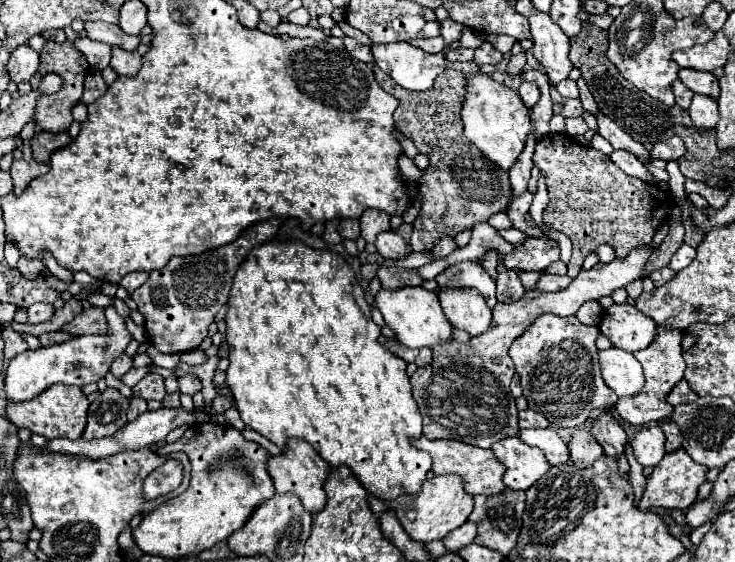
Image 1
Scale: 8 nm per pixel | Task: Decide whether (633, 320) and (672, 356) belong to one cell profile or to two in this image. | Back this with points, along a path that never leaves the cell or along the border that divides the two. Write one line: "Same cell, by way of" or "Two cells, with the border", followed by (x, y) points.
Two cells, with the border (633, 353), (638, 352), (638, 350), (644, 350), (644, 348), (647, 348), (654, 341), (654, 338), (656, 338), (659, 327)

